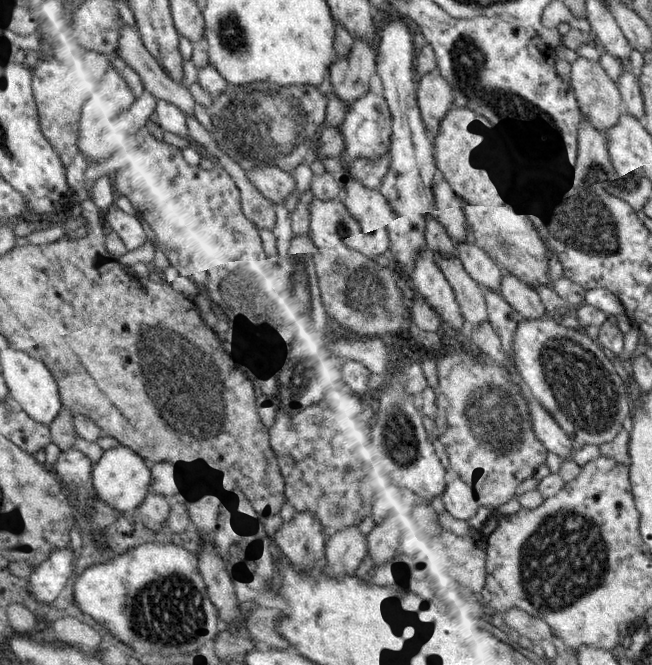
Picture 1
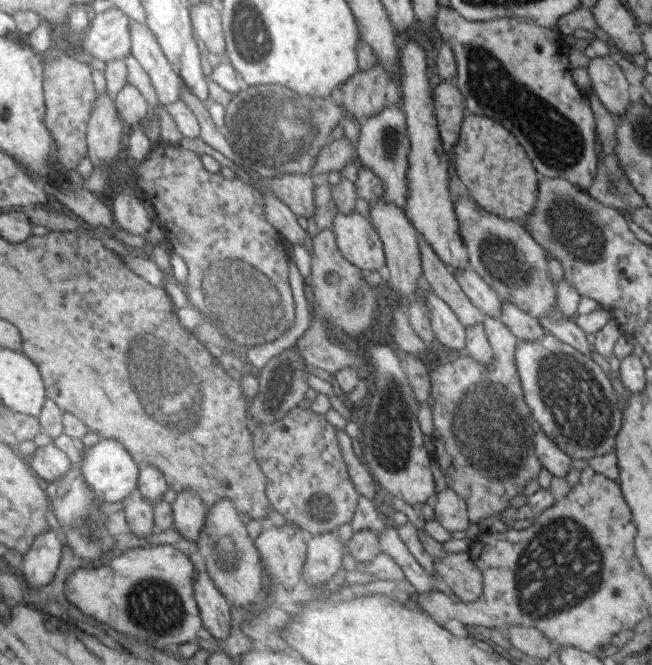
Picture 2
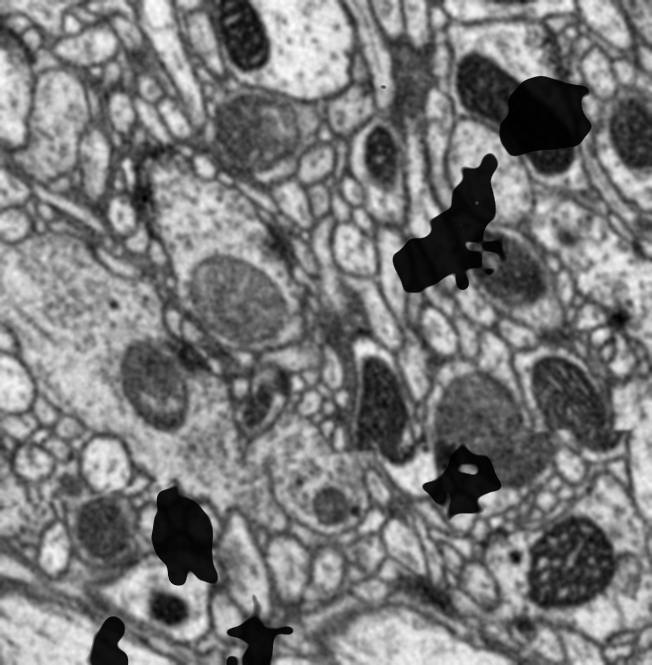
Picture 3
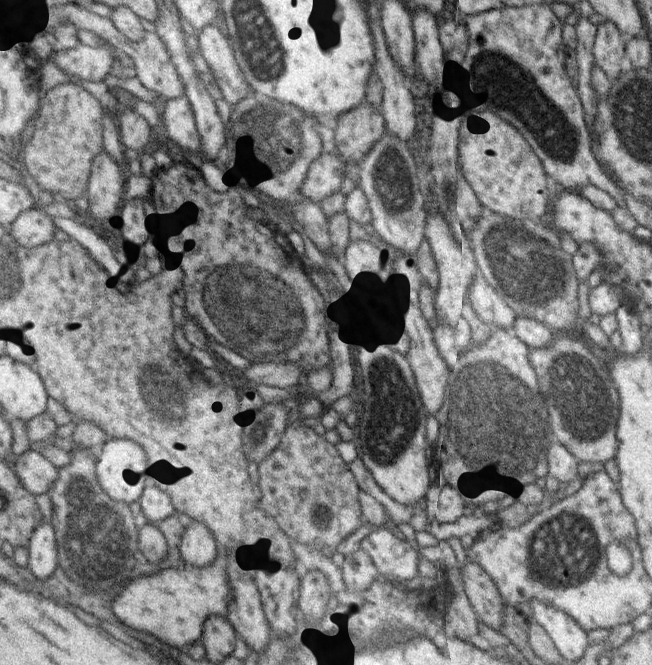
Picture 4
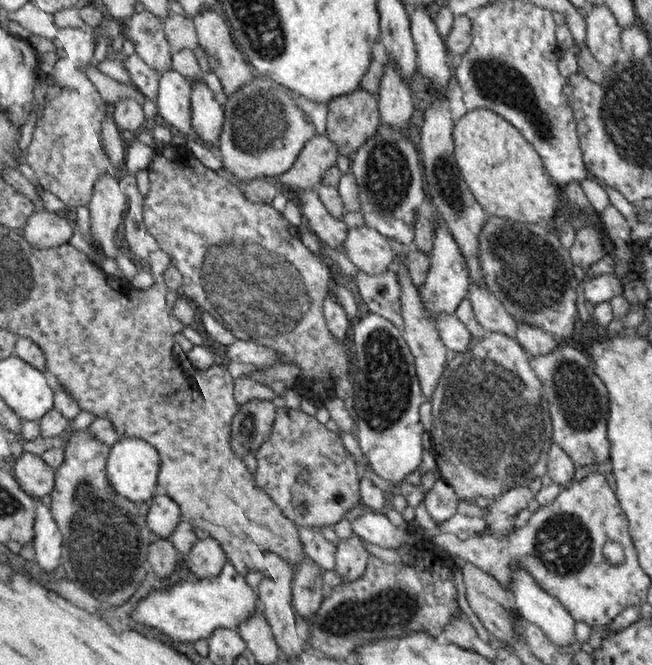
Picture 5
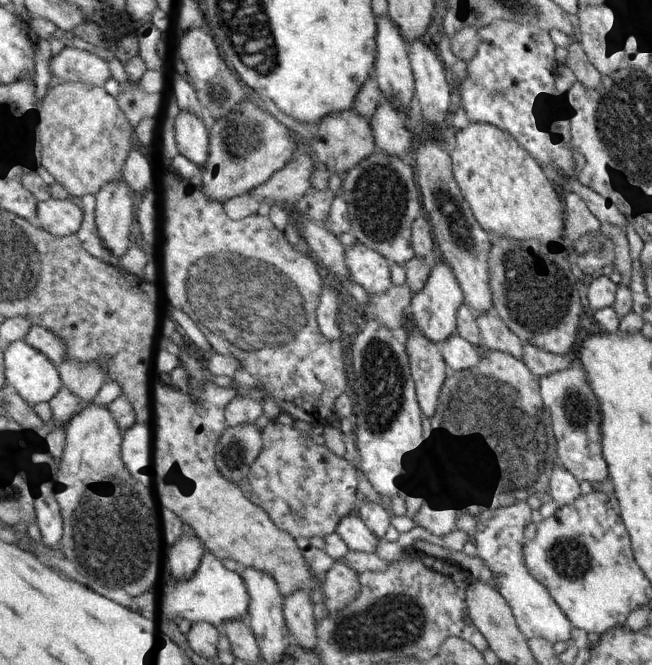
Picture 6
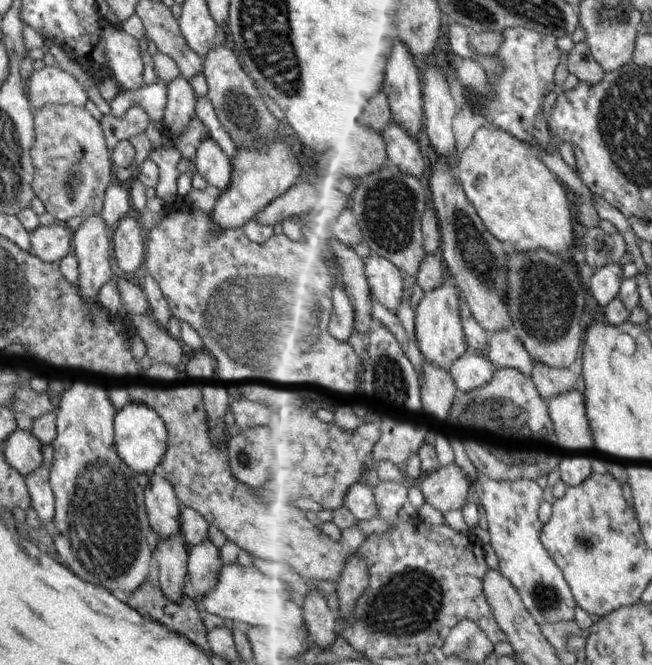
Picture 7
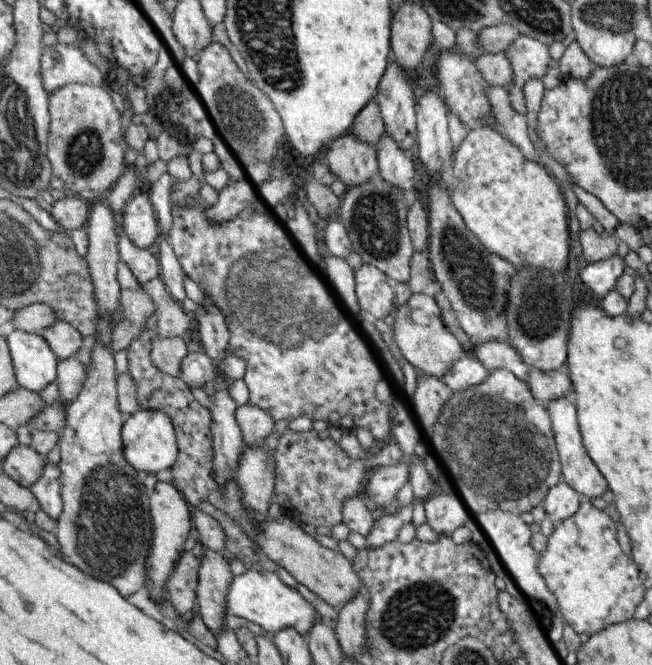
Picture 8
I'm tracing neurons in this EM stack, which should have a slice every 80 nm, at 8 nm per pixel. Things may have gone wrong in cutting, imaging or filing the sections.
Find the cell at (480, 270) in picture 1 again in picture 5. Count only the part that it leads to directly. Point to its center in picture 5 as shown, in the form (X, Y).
(494, 318)

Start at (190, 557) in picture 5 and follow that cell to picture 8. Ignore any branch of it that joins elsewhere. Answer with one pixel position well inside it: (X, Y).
(214, 578)

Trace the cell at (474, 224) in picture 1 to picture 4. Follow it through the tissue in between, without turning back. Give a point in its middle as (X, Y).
(523, 261)

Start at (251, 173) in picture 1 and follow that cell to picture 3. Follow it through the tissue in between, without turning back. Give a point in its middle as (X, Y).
(292, 200)

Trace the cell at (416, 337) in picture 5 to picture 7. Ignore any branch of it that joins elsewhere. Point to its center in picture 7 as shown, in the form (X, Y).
(436, 391)

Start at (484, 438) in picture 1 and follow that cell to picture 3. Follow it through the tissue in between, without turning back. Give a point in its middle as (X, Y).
(498, 444)

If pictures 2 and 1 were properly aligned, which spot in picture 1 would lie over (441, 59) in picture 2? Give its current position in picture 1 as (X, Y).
(424, 56)

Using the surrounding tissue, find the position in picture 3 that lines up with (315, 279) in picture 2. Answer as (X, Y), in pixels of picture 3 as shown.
(305, 280)

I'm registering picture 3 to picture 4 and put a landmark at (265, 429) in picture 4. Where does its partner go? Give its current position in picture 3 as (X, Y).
(255, 420)

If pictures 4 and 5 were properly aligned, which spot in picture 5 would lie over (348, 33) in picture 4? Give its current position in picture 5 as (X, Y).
(343, 10)

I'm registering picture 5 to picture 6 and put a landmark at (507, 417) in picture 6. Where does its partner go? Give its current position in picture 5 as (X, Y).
(508, 404)

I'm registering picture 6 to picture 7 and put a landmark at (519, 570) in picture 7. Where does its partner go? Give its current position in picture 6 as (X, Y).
(511, 589)

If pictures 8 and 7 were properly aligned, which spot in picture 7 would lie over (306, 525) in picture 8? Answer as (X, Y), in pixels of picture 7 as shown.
(300, 509)

